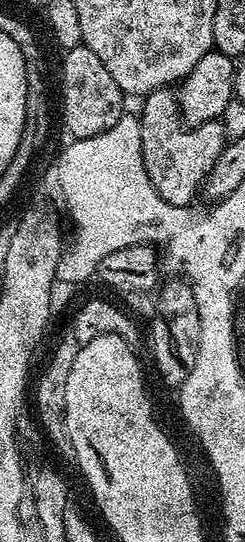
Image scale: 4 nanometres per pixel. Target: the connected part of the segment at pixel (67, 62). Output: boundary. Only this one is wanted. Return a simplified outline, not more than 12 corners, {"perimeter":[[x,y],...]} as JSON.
{"perimeter":[[83,44],[62,61],[71,138],[108,131],[124,94]]}

